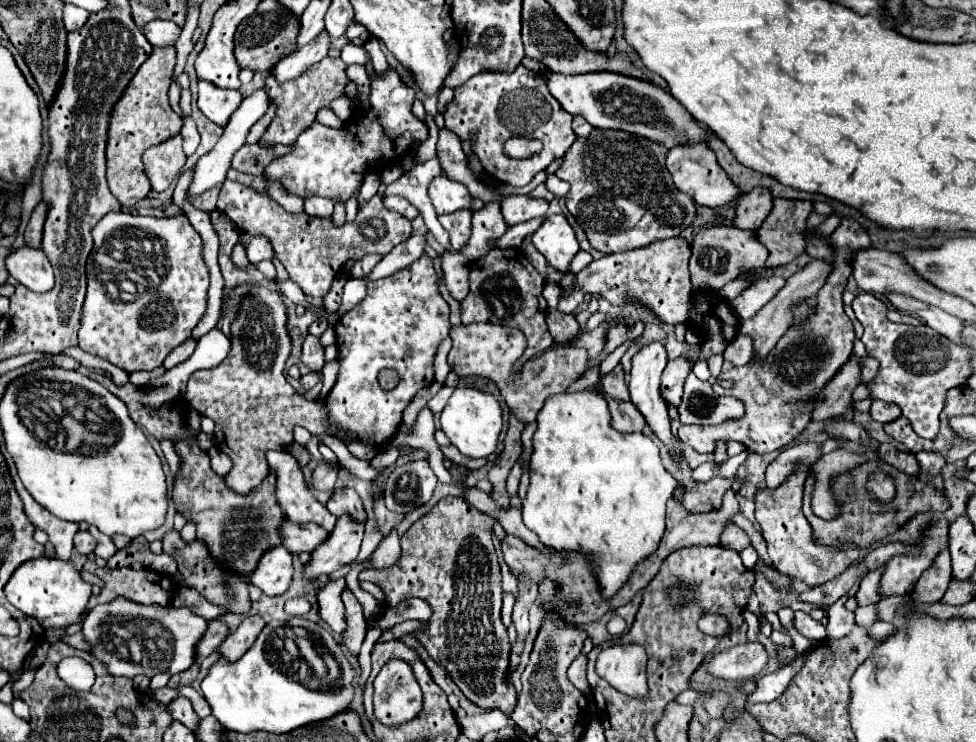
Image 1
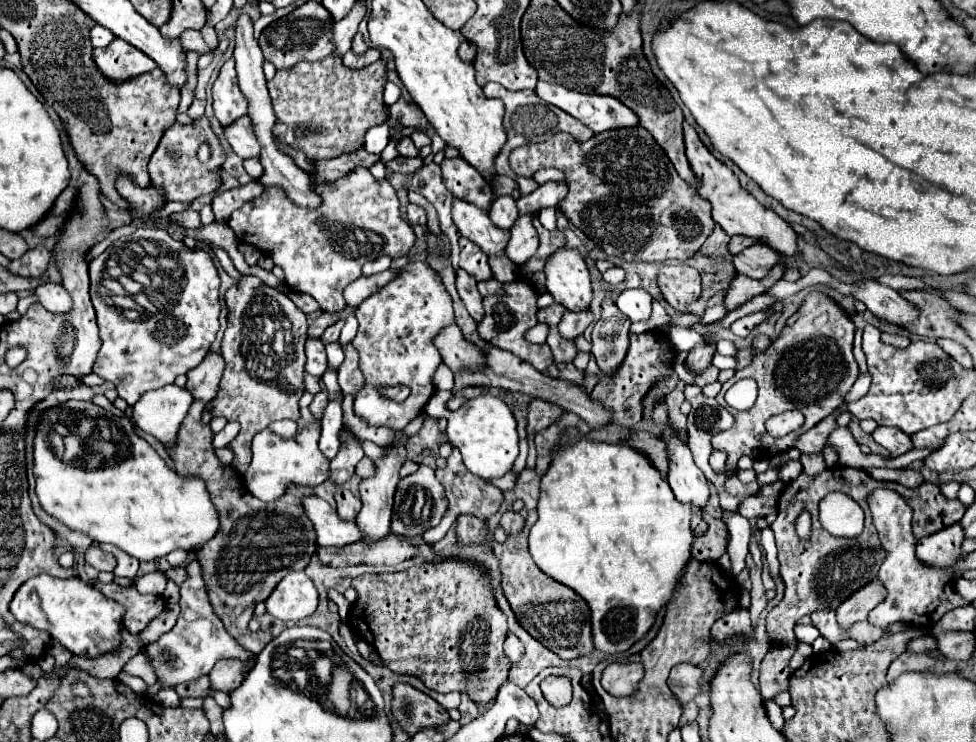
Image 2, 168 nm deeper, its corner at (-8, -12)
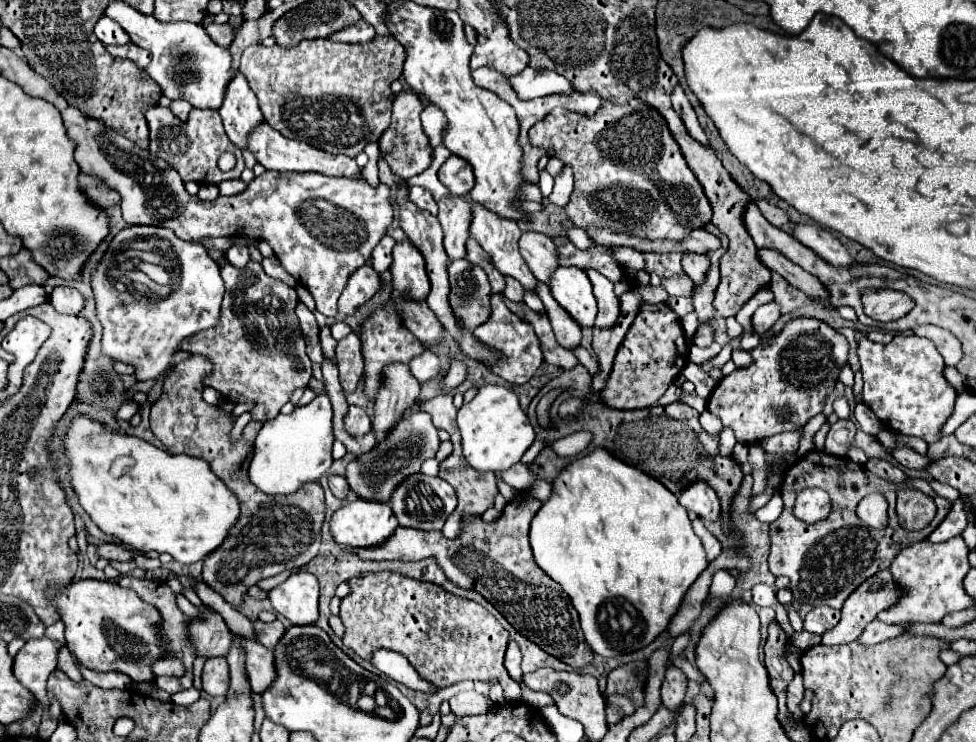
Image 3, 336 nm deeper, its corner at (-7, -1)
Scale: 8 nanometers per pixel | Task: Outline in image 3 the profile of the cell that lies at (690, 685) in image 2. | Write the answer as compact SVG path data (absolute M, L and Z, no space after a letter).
M676 666L668 668L662 682L662 704L670 710L676 710L678 706L682 706L684 694L686 694L686 676Z

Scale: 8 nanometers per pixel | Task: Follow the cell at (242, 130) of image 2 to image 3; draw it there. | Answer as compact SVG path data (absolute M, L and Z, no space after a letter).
M266 122L250 134L248 144L250 144L250 152L256 156L256 160L266 170L276 170L276 172L318 172L318 174L334 176L334 178L358 178L360 176L360 168L358 168L354 158L334 156L334 154L322 152L318 148L312 148L310 144L284 138L278 130L270 128L270 124L266 124Z

